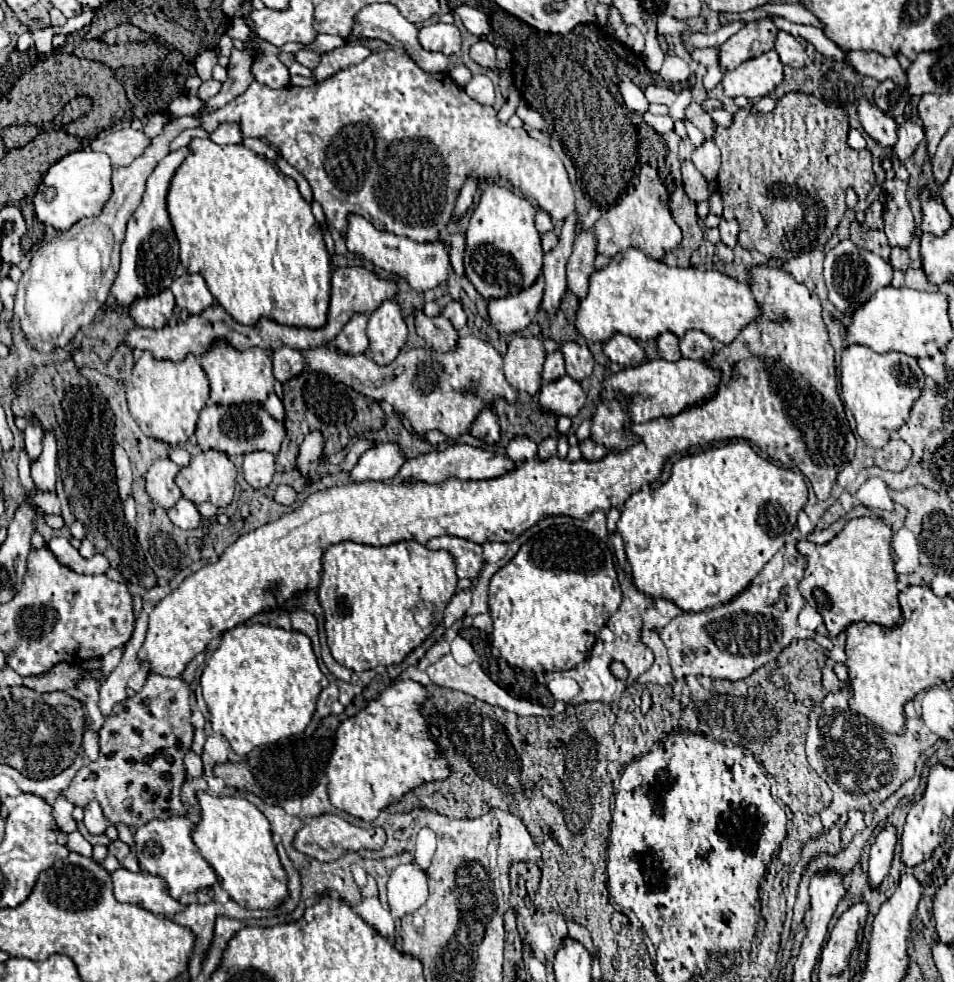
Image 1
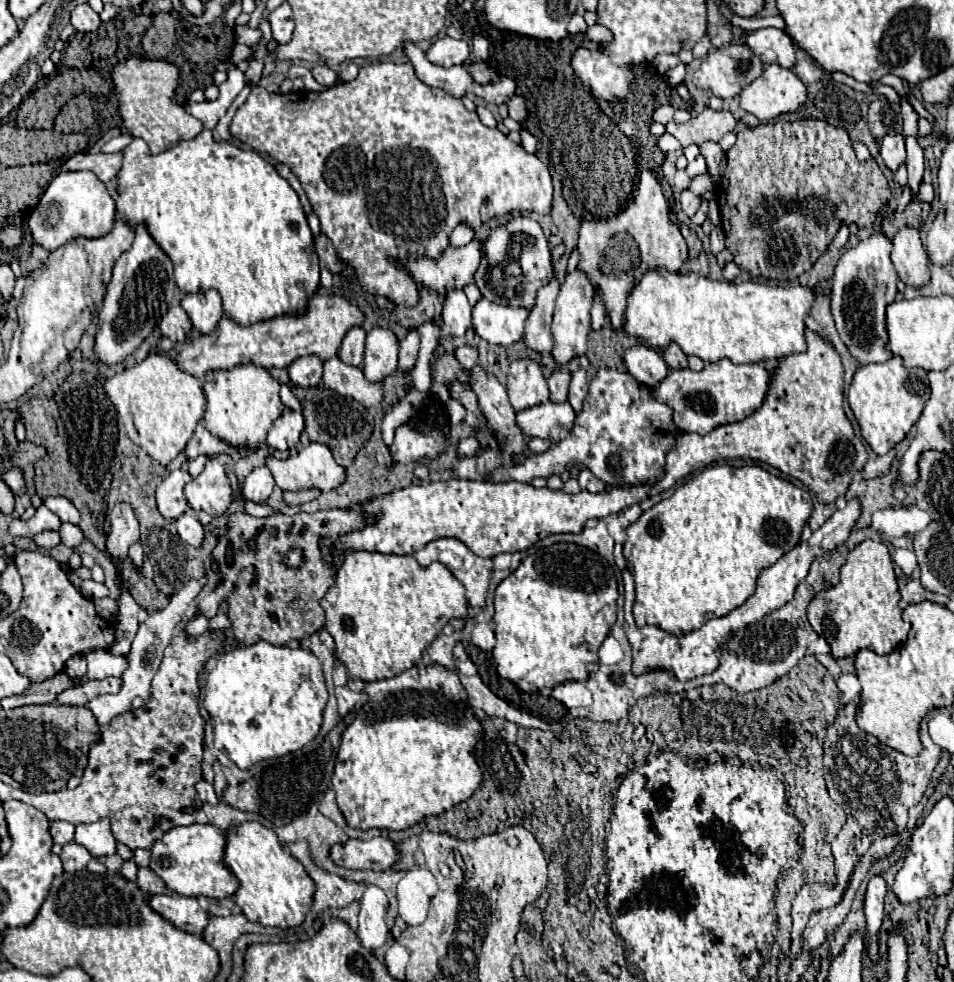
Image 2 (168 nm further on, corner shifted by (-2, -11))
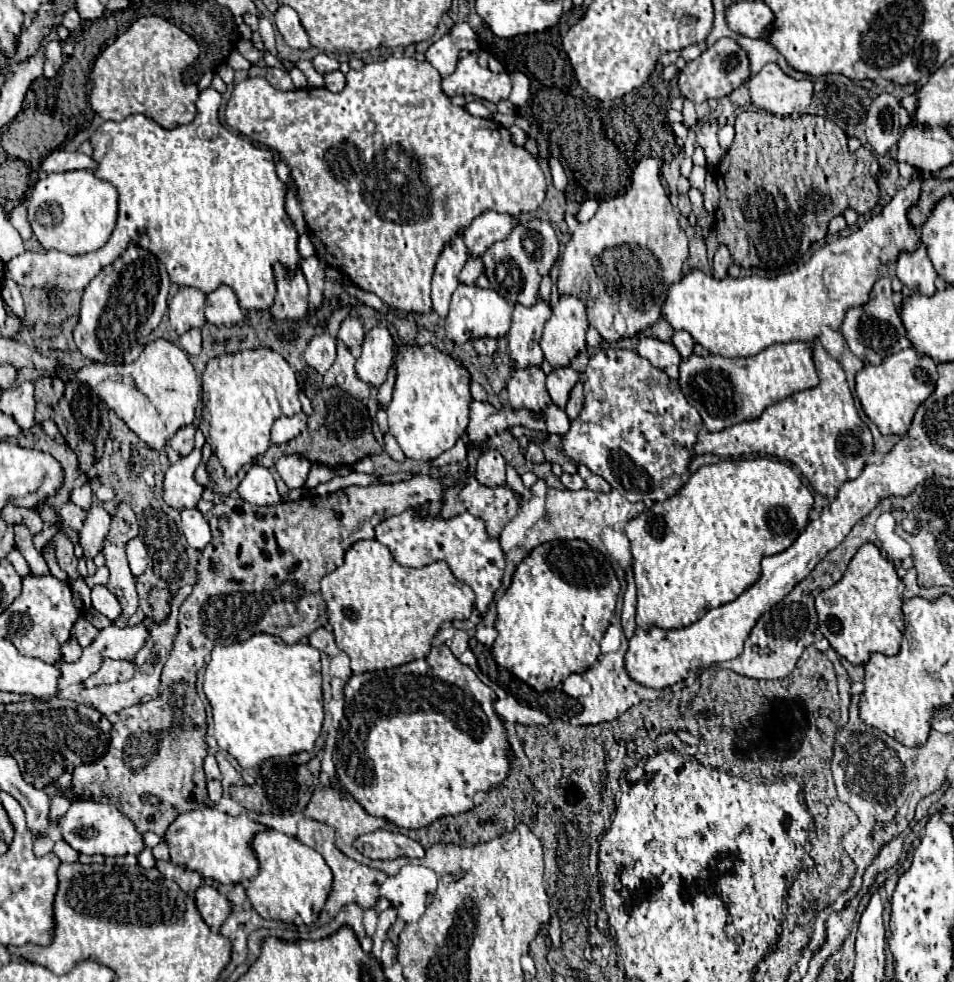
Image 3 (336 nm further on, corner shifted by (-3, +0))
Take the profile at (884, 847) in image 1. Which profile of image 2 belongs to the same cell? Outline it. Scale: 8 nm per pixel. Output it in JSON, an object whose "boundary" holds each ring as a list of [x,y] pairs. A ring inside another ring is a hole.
{"boundary":[[[876,874],[868,880],[868,888],[866,888],[866,906],[864,906],[864,914],[866,914],[866,926],[868,932],[872,936],[872,942],[868,944],[868,954],[872,960],[878,960],[878,944],[876,944],[876,934],[878,928],[882,924],[882,916],[884,916],[884,896],[886,896],[886,882],[882,878],[882,874]]]}

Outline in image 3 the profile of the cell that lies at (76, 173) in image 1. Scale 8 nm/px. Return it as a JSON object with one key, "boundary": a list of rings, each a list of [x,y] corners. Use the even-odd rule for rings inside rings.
{"boundary":[[[79,169],[71,173],[51,173],[41,177],[31,189],[29,189],[29,223],[33,227],[33,235],[41,243],[43,249],[57,249],[65,251],[69,255],[83,255],[101,249],[107,239],[111,237],[117,221],[117,189],[99,177],[93,175],[89,169]]]}

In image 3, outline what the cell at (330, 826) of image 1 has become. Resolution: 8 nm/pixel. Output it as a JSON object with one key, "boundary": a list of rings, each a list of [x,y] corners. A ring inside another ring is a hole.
{"boundary":[[[385,829],[361,835],[355,841],[355,847],[369,859],[397,859],[397,857],[421,859],[425,855],[425,849],[417,841]]]}

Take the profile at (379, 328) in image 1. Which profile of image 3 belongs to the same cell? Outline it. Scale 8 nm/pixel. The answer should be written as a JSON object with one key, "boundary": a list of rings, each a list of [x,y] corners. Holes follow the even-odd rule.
{"boundary":[[[375,327],[365,335],[361,357],[355,363],[357,377],[373,387],[379,387],[387,379],[387,371],[393,365],[393,339],[385,327]]]}

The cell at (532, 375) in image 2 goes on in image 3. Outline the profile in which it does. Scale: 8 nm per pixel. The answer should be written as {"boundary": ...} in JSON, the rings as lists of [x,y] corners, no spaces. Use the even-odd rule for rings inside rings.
{"boundary":[[[539,367],[511,371],[507,391],[513,409],[527,409],[531,413],[541,413],[551,403],[551,397],[547,395],[545,389],[545,375]]]}

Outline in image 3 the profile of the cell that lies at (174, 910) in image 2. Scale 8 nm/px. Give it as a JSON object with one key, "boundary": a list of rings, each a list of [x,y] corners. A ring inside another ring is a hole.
{"boundary":[[[201,885],[193,897],[197,899],[197,907],[199,907],[203,921],[217,933],[231,913],[231,903],[227,901],[223,893],[207,885]]]}

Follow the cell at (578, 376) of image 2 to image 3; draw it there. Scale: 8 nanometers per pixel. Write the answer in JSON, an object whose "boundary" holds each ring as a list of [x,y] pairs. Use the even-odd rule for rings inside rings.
{"boundary":[[[577,383],[577,385],[573,387],[573,391],[571,391],[569,401],[567,401],[567,407],[565,407],[567,417],[573,421],[573,419],[579,415],[581,407],[583,407],[583,383]]]}

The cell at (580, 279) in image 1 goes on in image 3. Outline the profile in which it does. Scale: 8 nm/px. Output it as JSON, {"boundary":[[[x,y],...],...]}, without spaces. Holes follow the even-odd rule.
{"boundary":[[[573,295],[561,297],[559,305],[553,307],[553,315],[541,337],[545,361],[549,361],[553,369],[567,367],[581,351],[585,351],[587,327],[585,305]]]}

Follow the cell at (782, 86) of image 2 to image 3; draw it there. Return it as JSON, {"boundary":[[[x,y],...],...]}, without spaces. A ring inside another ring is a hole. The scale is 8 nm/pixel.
{"boundary":[[[775,63],[765,65],[755,77],[751,77],[747,87],[753,105],[775,115],[807,113],[813,95],[813,83],[809,79],[791,79]]]}

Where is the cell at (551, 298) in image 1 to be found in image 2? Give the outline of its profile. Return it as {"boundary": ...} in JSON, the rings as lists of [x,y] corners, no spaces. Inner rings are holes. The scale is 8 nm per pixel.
{"boundary":[[[552,276],[552,280],[538,290],[536,304],[526,320],[524,342],[540,354],[550,354],[554,346],[550,328],[552,328],[552,312],[554,312],[554,302],[558,298],[558,292],[560,292],[560,280]]]}

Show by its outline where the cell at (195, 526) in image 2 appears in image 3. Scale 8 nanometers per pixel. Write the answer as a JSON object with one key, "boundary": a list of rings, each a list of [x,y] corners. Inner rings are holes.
{"boundary":[[[183,509],[181,519],[183,519],[183,535],[187,543],[193,549],[203,551],[205,545],[211,541],[209,523],[203,519],[203,515],[197,509]]]}

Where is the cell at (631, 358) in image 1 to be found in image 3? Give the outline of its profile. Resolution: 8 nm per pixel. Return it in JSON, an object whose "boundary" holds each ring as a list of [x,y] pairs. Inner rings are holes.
{"boundary":[[[643,337],[639,341],[637,353],[645,359],[651,361],[651,365],[663,369],[671,379],[679,377],[679,363],[681,363],[681,355],[679,351],[673,347],[673,343],[663,343],[659,339],[653,337]]]}

